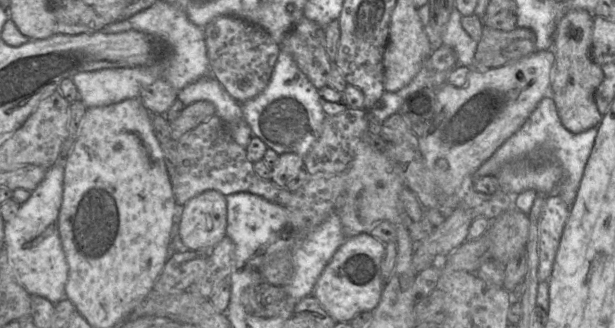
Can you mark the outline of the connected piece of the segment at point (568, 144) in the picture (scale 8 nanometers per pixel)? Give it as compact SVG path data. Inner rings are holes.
M545 96L524 124L508 138L473 174L473 181L486 175L494 175L502 166L537 150L550 152L562 168L563 180L574 185L578 191L585 166L595 144L599 126L581 133L571 133L560 121L554 99Z

